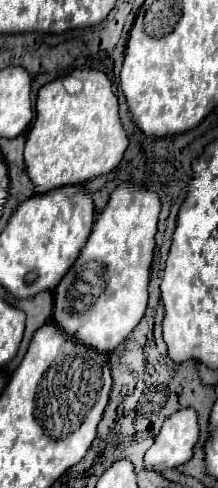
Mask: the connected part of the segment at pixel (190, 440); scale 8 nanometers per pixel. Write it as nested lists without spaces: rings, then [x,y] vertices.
[[[180,409],[164,421],[154,445],[144,455],[144,465],[154,471],[164,471],[186,463],[192,457],[192,447],[196,445],[198,435],[196,411]]]

